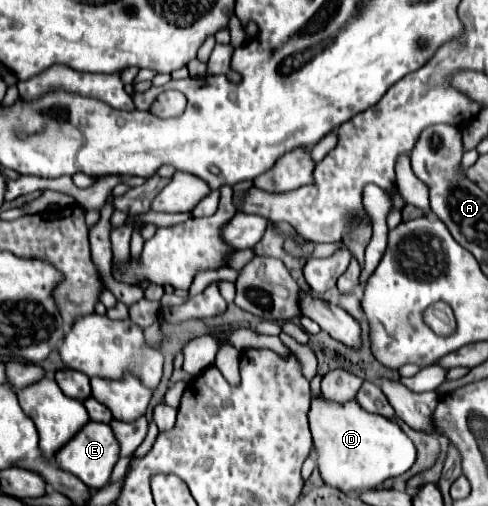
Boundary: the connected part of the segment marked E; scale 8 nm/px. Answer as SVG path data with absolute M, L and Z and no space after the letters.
M89 422L89 426L85 426L85 430L81 430L81 434L77 434L77 438L73 438L73 442L69 442L69 446L61 450L61 454L57 454L57 466L61 466L61 470L71 472L89 488L97 490L107 486L111 470L117 464L117 460L119 460L119 442L113 438L113 430L109 428L109 424L101 422Z

